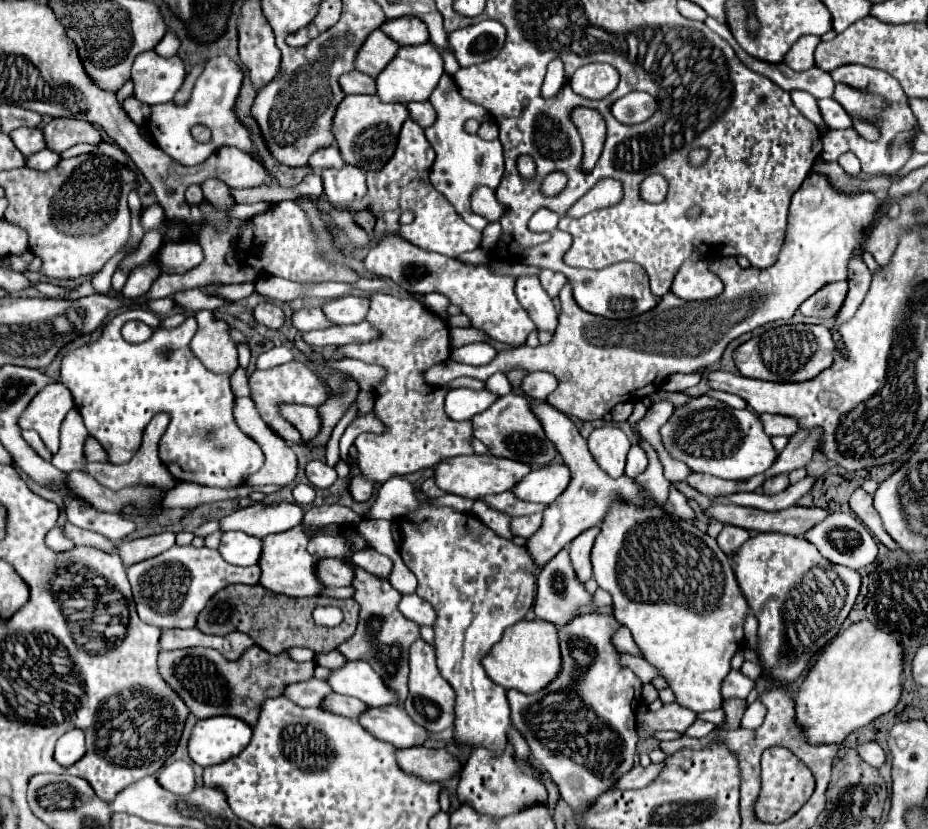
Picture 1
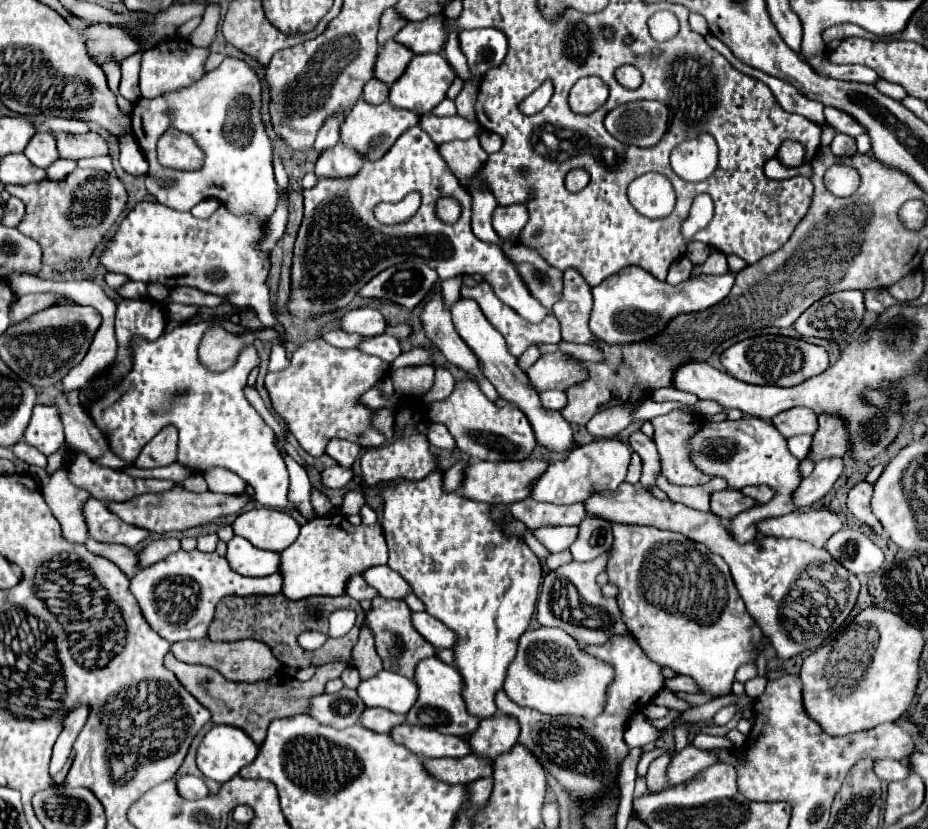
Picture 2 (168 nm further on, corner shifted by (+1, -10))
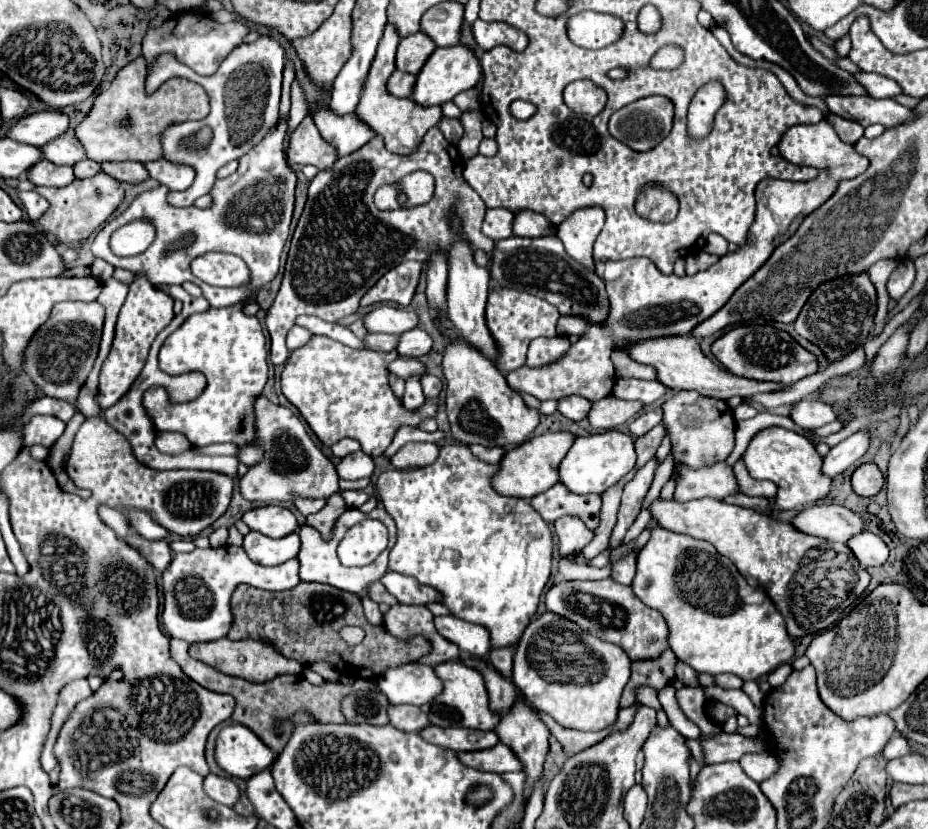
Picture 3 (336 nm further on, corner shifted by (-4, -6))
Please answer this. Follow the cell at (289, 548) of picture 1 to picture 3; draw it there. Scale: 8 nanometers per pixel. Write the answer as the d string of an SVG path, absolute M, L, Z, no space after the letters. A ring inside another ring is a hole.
M376 508L376 510L372 510L370 514L364 514L364 512L360 512L360 510L346 510L346 512L338 518L338 522L336 522L334 536L332 536L330 542L322 540L320 534L318 534L314 528L310 528L310 526L302 526L302 528L300 528L300 538L302 538L302 548L300 548L300 554L298 554L298 558L300 558L300 580L304 580L304 582L330 584L330 586L334 586L334 588L340 588L340 590L354 592L354 594L362 596L362 594L366 594L366 588L368 588L372 582L378 582L378 580L388 572L389 552L396 543L396 526L394 526L394 520L390 518L390 514L388 514L384 508ZM368 516L370 516L370 518L376 518L376 520L382 520L382 522L386 524L389 536L388 546L386 550L376 558L376 562L372 562L370 566L364 566L364 568L346 568L346 566L342 566L340 560L338 560L336 546L338 546L338 542L344 538L344 532L346 532L352 524L356 524L356 522L368 518Z

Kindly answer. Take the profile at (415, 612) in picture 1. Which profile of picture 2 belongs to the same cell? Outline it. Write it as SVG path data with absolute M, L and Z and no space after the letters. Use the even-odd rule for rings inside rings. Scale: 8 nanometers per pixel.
M413 612L411 622L415 630L435 648L453 648L457 640L455 632L451 632L443 622L437 622L437 618L429 616L427 612Z

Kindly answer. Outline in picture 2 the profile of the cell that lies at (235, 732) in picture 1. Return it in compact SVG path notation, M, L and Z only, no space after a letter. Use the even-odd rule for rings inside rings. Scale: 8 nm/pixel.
M213 726L197 748L197 768L215 782L231 780L237 770L253 762L257 744L235 726Z

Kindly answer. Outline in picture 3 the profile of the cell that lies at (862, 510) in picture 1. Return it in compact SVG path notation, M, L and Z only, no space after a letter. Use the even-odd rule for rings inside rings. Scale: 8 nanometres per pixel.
M874 462L858 466L852 474L852 488L860 496L870 498L870 496L878 494L882 484L884 484L884 476L882 476L880 468Z

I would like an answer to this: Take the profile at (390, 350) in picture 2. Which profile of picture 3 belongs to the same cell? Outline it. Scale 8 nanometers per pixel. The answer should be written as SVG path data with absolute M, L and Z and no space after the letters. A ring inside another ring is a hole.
M422 328L408 330L400 336L400 344L398 344L400 356L420 358L420 356L426 356L430 350L432 350L432 338Z

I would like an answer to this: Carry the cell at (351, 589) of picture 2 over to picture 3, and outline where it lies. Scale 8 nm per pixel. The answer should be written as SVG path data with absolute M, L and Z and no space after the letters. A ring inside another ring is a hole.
M374 582L368 590L366 590L366 594L370 594L370 598L372 600L376 600L378 604L380 602L384 602L384 604L388 604L388 606L394 606L394 604L398 604L398 600L380 584L380 582Z

